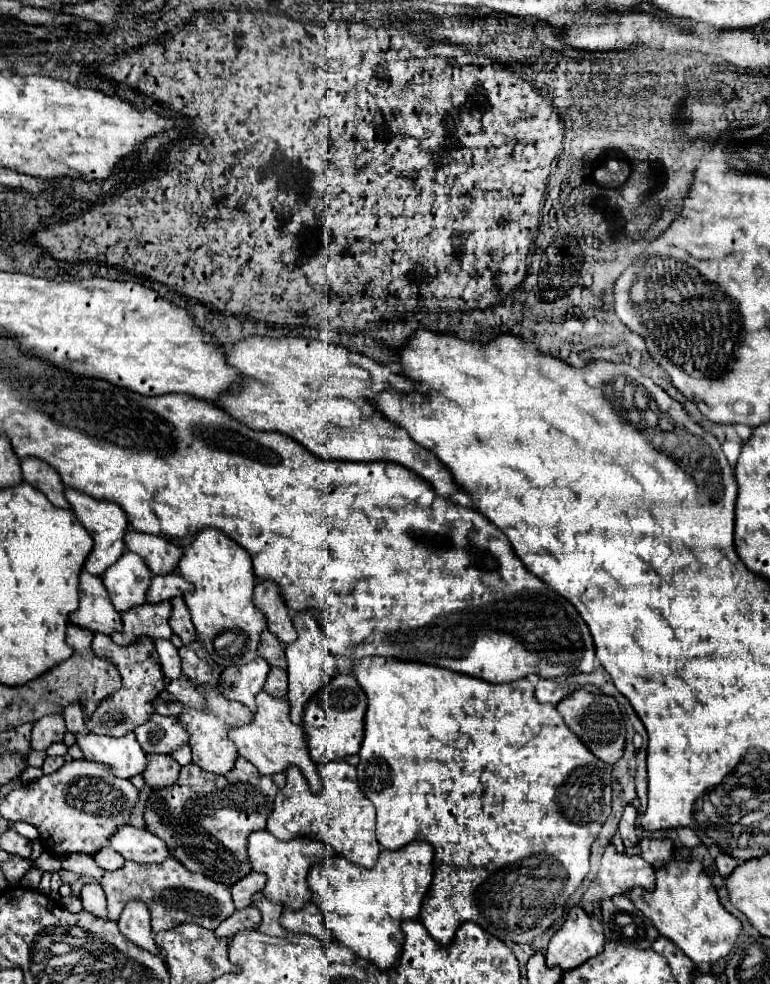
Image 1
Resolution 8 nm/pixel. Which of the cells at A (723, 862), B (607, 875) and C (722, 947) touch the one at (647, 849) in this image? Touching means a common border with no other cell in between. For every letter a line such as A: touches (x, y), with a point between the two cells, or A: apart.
A: apart
B: touches (641, 857)
C: touches (664, 863)

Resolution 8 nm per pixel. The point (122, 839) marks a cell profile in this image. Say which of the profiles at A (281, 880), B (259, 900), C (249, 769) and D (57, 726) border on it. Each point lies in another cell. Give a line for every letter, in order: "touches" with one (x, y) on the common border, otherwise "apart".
A: apart
B: apart
C: touches (159, 839)
D: apart

